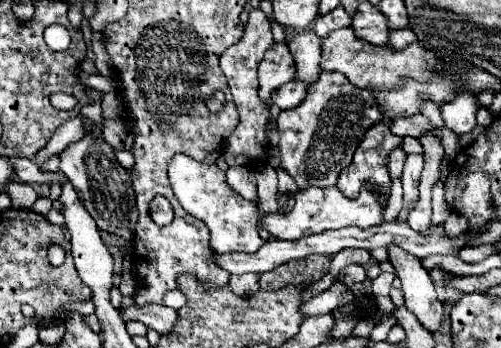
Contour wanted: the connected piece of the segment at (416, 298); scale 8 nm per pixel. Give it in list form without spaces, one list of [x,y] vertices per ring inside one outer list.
[[[389,248],[389,258],[403,282],[401,290],[405,294],[407,310],[417,316],[425,330],[437,332],[443,318],[443,304],[437,298],[429,272],[421,266],[417,256],[407,254],[401,248]]]

